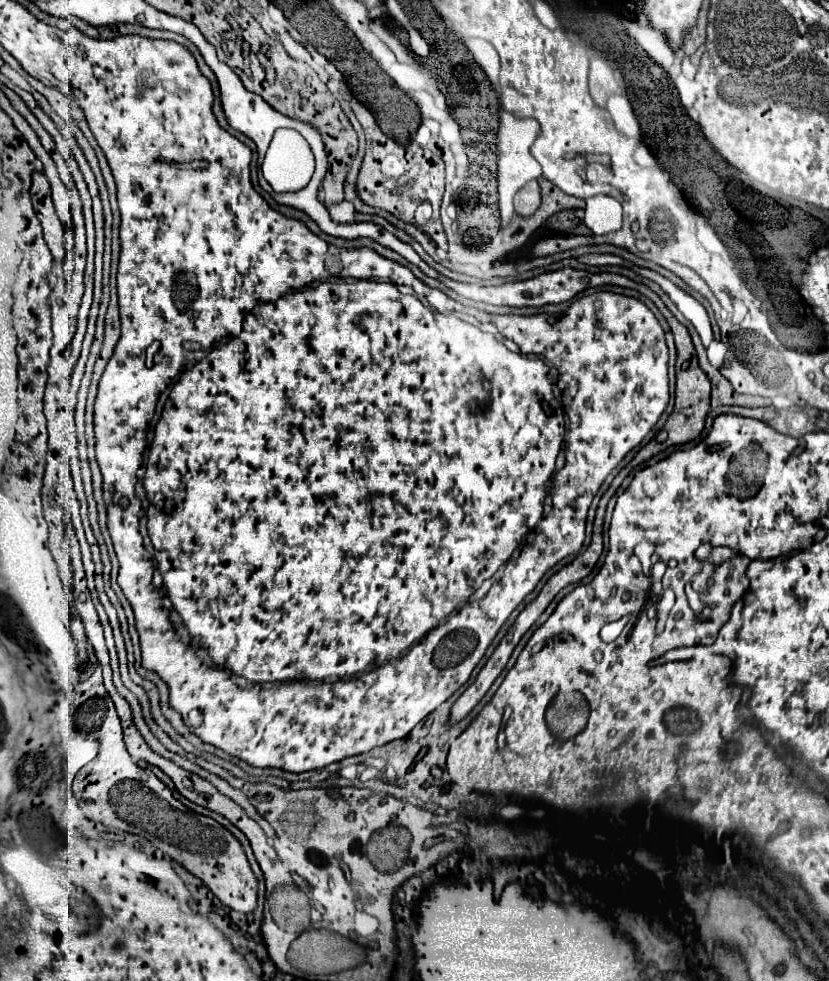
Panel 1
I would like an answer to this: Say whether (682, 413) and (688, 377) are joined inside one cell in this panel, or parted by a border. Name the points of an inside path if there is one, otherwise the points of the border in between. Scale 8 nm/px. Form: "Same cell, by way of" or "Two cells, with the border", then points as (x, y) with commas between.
Same cell, by way of (685, 395)

